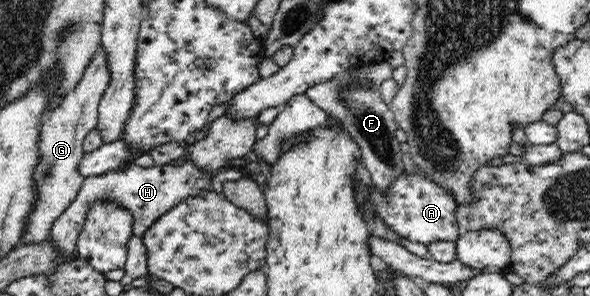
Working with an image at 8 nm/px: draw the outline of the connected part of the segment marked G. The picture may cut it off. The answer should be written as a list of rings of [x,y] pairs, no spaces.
[[[101,46],[96,50],[91,62],[83,71],[83,78],[79,84],[65,92],[60,104],[51,109],[45,122],[41,125],[40,134],[40,163],[34,172],[34,181],[38,186],[38,199],[36,200],[32,215],[29,217],[22,243],[43,242],[50,236],[50,230],[56,218],[75,200],[75,194],[85,178],[79,172],[84,150],[83,141],[87,133],[94,130],[98,124],[98,104],[103,92],[109,84],[109,69],[105,51]]]

